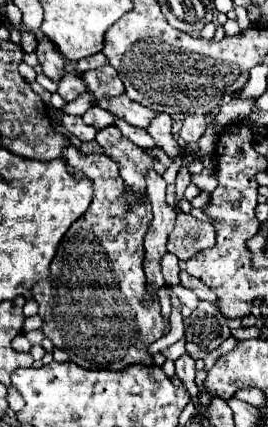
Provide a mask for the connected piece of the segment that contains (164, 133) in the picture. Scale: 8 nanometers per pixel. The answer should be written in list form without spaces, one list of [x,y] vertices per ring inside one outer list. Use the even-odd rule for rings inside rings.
[[[157,112],[157,116],[151,120],[147,132],[153,136],[157,146],[161,146],[169,156],[177,156],[181,152],[181,146],[171,136],[171,116],[169,114]]]

